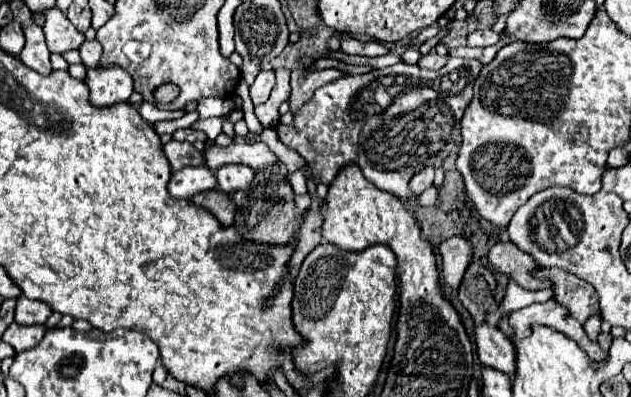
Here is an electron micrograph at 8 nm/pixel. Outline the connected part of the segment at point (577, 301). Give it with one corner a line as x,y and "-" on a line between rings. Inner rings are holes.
539,269
535,273
539,279
547,277
553,281
553,299
559,301
563,307
569,309
571,317
579,319
581,323
585,323
591,315
595,315
599,311
599,303
597,303
597,293
593,289
593,285
581,281
575,275
569,275
563,269

